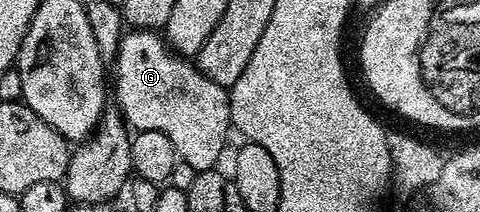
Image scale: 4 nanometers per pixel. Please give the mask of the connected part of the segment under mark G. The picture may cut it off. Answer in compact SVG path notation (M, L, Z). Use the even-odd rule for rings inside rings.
M149 29L123 32L112 68L112 97L118 100L116 108L131 130L160 131L168 135L177 160L188 163L195 171L210 171L217 166L214 164L226 145L226 132L232 129L230 95L223 86L212 83L212 79L199 71L197 64L179 57L157 32Z

